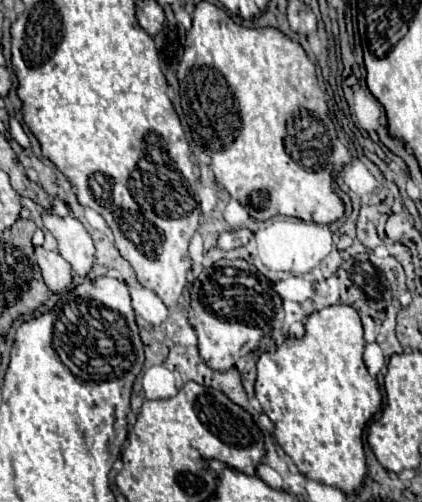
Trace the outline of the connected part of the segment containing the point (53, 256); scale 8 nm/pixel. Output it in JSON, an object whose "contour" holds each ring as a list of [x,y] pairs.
{"contour":[[[42,246],[36,248],[36,260],[42,270],[46,286],[54,294],[64,294],[68,286],[72,284],[72,268],[70,264],[58,254],[58,252],[48,252]]]}

